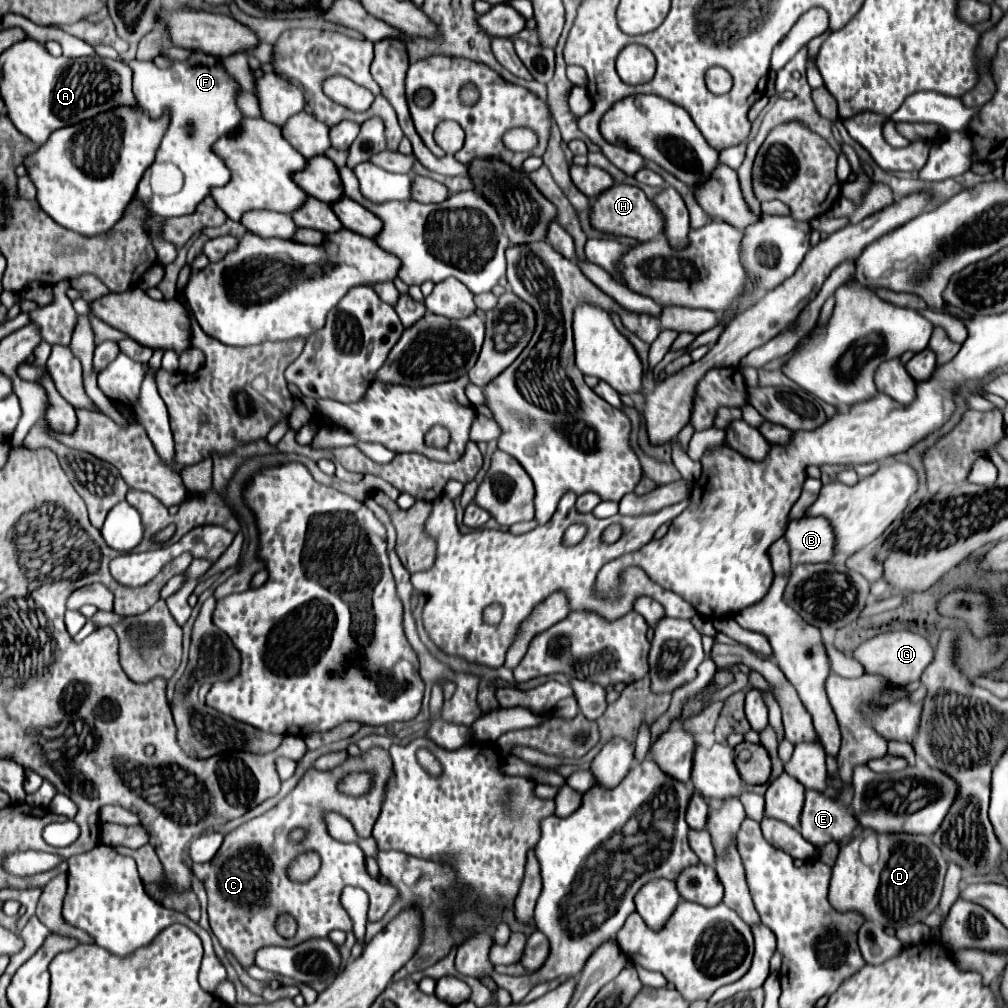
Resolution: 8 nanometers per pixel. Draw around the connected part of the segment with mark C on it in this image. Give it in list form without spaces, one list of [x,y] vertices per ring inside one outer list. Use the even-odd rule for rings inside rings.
[[[374,746],[360,756],[348,756],[344,764],[330,772],[306,770],[298,784],[266,814],[256,816],[224,836],[218,854],[206,864],[194,864],[194,874],[204,882],[208,892],[208,916],[210,928],[220,946],[234,954],[244,966],[254,964],[256,950],[264,946],[296,946],[308,938],[324,938],[332,930],[352,930],[352,920],[340,904],[340,894],[346,886],[358,886],[370,896],[368,920],[380,920],[390,904],[396,900],[396,888],[374,880],[364,866],[364,852],[358,844],[344,844],[334,840],[326,826],[324,814],[336,812],[352,822],[360,836],[370,836],[372,826],[384,804],[384,792],[392,778],[392,758],[388,750]],[[352,770],[370,770],[374,774],[372,790],[366,796],[350,798],[338,792],[336,784],[340,776]],[[302,828],[306,832],[302,842],[292,842],[290,832]],[[316,850],[322,856],[320,872],[308,882],[292,882],[286,876],[286,866],[296,854]],[[288,912],[298,922],[298,932],[292,938],[282,938],[276,928],[276,916]]]

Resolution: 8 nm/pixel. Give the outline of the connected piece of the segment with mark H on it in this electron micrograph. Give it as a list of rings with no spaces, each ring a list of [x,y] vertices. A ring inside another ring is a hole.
[[[614,184],[614,186],[606,188],[600,194],[600,198],[594,200],[594,204],[590,208],[590,224],[592,224],[592,228],[596,228],[600,232],[636,238],[638,242],[652,240],[656,234],[662,234],[662,228],[664,228],[662,216],[658,214],[654,204],[646,198],[646,194],[640,188],[626,186],[626,184]]]

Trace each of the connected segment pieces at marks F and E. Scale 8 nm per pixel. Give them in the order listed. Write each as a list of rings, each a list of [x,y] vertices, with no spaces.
[[[194,54],[186,62],[174,60],[172,66],[166,69],[158,68],[152,61],[133,59],[126,64],[132,66],[132,70],[134,70],[132,90],[134,90],[136,100],[140,100],[138,104],[154,118],[162,114],[162,108],[168,108],[172,114],[170,126],[164,134],[164,140],[156,152],[153,163],[157,165],[176,164],[184,174],[184,186],[180,192],[170,194],[170,196],[158,196],[158,194],[152,194],[150,167],[144,173],[136,194],[142,200],[146,200],[144,204],[152,214],[152,218],[148,218],[148,224],[146,224],[150,228],[150,226],[160,226],[160,222],[168,216],[192,214],[196,210],[196,206],[210,194],[212,186],[228,184],[230,170],[212,152],[212,144],[220,136],[228,136],[228,134],[236,132],[240,126],[240,120],[244,116],[236,106],[238,84],[216,58],[210,58],[210,56],[206,58],[206,56]]]
[[[808,790],[800,816],[800,834],[814,846],[828,842],[850,840],[852,830],[858,826],[856,818],[848,812],[848,804],[834,800],[824,792]]]

